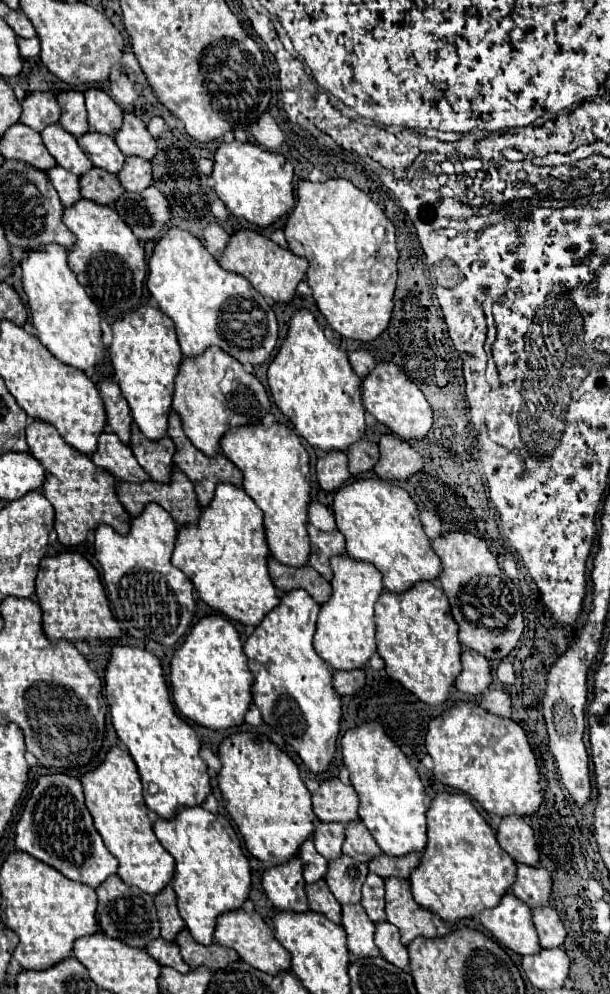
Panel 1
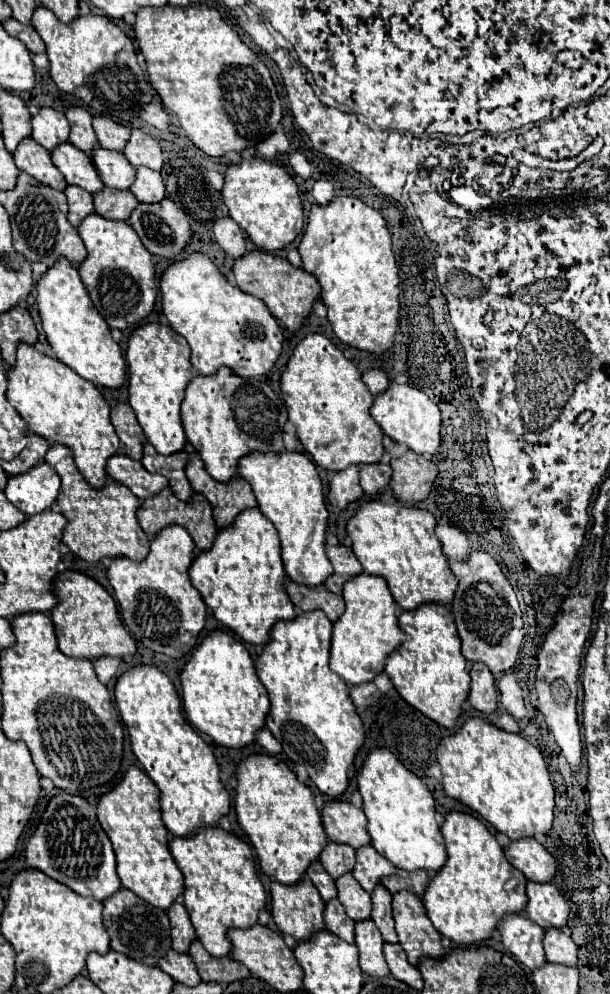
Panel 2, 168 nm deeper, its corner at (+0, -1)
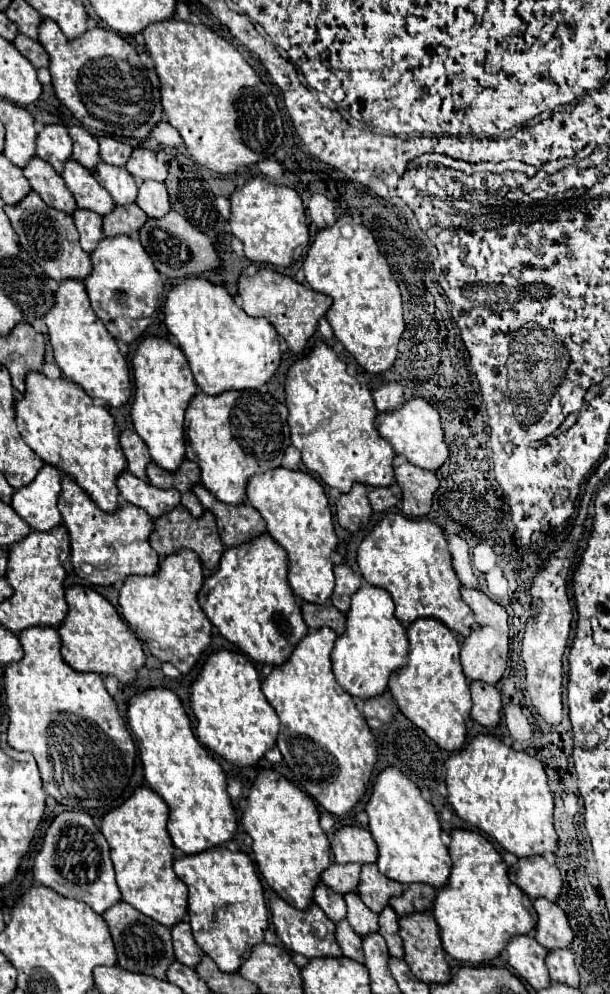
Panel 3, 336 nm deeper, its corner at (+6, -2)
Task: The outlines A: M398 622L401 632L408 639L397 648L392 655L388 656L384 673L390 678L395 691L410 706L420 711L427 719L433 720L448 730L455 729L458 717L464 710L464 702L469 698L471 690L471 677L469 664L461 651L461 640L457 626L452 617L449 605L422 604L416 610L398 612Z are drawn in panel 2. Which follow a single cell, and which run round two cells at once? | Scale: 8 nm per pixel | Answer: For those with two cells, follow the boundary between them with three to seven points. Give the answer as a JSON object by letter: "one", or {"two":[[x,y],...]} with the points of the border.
{"A":"one"}

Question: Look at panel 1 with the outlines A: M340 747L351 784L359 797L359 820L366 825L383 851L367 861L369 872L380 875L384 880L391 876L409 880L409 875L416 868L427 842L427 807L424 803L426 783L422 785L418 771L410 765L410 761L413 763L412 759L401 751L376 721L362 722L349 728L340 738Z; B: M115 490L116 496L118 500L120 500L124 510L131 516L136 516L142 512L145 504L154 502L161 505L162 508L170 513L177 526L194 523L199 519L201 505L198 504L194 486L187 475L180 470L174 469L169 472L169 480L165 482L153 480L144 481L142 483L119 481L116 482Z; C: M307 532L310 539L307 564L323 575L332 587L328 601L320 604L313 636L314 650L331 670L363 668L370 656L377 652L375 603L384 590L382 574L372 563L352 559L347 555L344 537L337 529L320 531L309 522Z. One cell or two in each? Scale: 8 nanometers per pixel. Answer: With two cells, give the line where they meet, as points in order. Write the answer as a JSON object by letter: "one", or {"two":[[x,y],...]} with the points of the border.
{"A":{"two":[[382,852],[393,856],[399,856],[411,850],[420,852]]},"B":"one","C":{"two":[[345,554],[334,554],[328,560],[332,571],[330,581]]}}

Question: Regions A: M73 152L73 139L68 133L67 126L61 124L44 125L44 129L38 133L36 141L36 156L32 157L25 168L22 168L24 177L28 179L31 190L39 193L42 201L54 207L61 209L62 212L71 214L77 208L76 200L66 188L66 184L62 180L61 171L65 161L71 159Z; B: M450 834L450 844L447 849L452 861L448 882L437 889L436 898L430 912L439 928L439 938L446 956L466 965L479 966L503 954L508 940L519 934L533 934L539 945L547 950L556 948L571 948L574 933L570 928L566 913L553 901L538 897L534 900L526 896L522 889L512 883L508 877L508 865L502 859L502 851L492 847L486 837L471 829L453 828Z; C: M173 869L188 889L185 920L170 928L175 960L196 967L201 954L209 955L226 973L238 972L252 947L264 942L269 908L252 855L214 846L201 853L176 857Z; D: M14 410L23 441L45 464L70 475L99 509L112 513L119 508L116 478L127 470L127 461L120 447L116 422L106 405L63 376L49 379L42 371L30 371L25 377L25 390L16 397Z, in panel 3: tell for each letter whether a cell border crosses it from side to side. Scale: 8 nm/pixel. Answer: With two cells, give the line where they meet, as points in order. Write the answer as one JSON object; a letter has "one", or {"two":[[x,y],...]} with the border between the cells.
{"A":{"two":[[36,156],[40,156],[60,174]]},"B":{"two":[[533,900],[532,905],[536,914],[536,922],[532,932]]},"C":{"two":[[186,919],[193,938],[203,953]]},"D":"one"}

